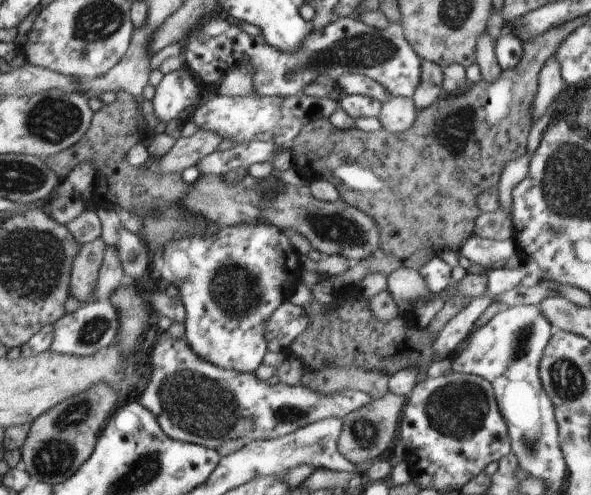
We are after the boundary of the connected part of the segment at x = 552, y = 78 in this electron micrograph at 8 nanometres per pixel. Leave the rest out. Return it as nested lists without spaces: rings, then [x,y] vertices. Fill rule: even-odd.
[[[550,55],[540,70],[539,86],[531,106],[533,109],[531,123],[536,122],[546,114],[548,107],[562,96],[567,89],[568,85],[561,76],[558,59],[554,55]]]

